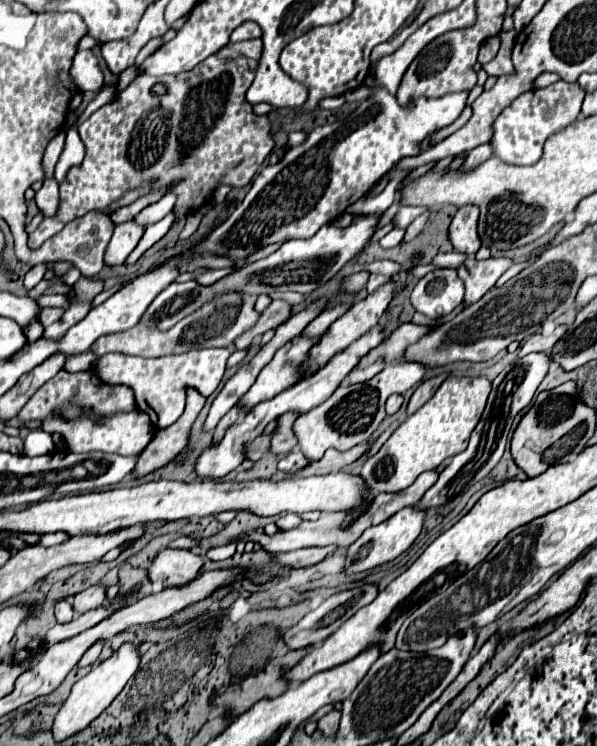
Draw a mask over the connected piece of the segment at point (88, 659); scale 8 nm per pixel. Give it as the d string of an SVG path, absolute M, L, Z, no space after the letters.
M99 641L99 643L93 643L85 653L83 653L83 659L79 661L79 667L85 667L85 665L91 665L91 663L95 663L95 659L99 657L99 653L101 653L101 649L103 649L103 645L105 645L105 641Z

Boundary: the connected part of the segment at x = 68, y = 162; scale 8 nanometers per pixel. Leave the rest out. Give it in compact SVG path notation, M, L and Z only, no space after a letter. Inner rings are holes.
M75 121L69 129L67 129L67 141L65 141L65 149L59 157L59 163L55 167L55 179L57 183L63 183L63 179L67 177L67 171L75 165L81 165L83 157L85 157L85 145L77 133L79 129L79 121Z

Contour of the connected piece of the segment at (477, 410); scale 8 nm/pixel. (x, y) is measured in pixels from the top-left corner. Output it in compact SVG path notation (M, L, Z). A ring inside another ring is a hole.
M451 375L447 381L443 381L437 393L417 413L407 417L407 421L393 431L383 447L363 463L361 475L371 491L401 491L403 487L409 487L423 471L437 469L445 459L461 453L481 419L489 393L491 381L485 377Z

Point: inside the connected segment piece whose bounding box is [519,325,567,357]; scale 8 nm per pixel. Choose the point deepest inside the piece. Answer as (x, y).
(538, 342)

